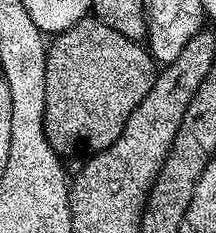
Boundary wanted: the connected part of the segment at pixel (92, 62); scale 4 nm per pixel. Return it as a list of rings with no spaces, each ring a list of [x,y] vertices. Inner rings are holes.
[[[85,16],[70,28],[55,35],[47,43],[46,56],[46,112],[44,113],[44,131],[48,142],[57,154],[84,154],[91,156],[99,150],[110,148],[114,140],[126,128],[126,120],[130,120],[130,112],[146,100],[146,92],[154,84],[158,73],[158,63],[148,52],[147,45],[122,36],[122,32],[114,32],[110,24],[102,24],[95,16]]]

